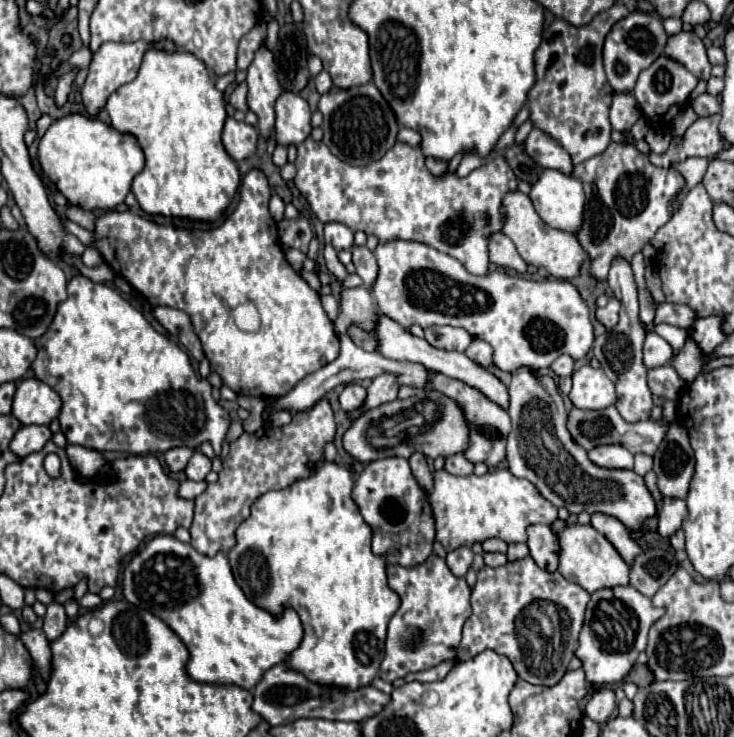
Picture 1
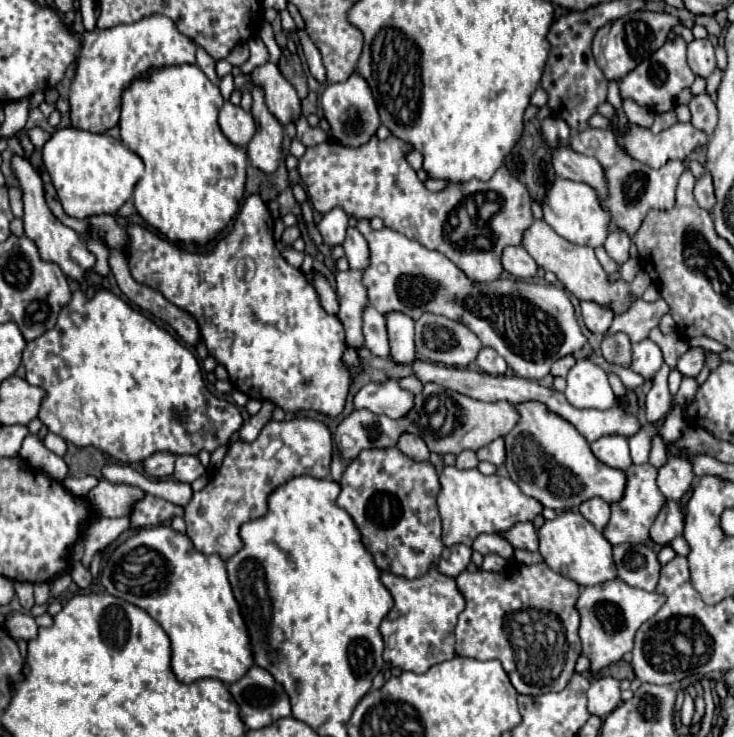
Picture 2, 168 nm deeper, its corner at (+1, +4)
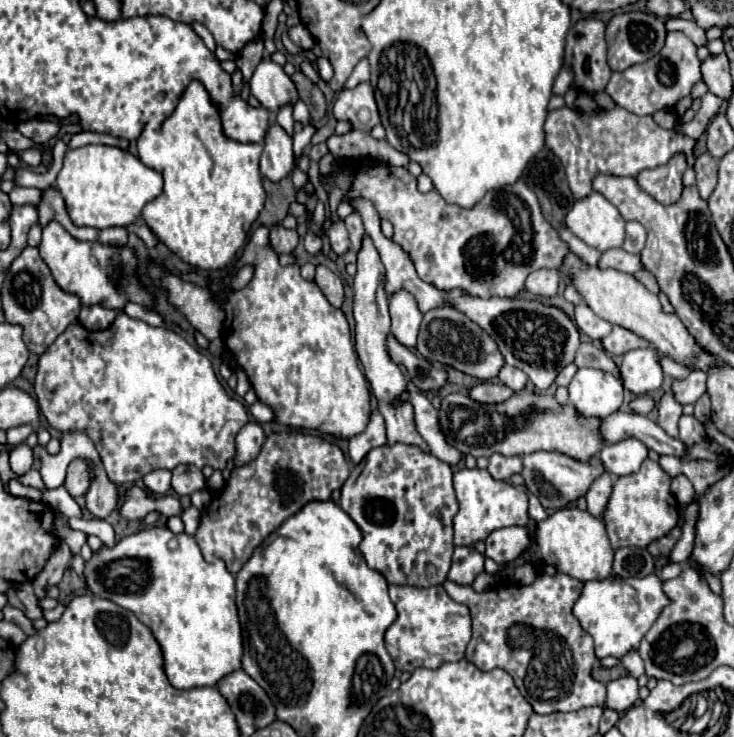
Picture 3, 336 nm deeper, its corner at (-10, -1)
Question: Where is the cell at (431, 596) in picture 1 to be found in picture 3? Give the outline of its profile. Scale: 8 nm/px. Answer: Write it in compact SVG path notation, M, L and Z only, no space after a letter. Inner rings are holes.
M392 584L390 598L398 610L398 618L386 630L384 640L398 670L414 672L418 666L434 670L440 664L464 658L470 640L470 612L464 604L454 602L442 586L418 588Z

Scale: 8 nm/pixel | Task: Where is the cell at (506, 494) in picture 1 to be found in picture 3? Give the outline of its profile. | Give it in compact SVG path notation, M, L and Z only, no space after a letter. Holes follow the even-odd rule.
M462 468L454 474L454 490L460 504L458 514L454 516L454 544L456 546L474 546L480 540L486 540L494 530L506 526L526 526L528 516L528 494L506 480L496 480L488 470L468 470Z

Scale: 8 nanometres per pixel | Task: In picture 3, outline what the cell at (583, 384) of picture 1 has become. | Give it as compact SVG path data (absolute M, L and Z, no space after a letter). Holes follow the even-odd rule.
M580 368L572 378L570 404L582 416L604 418L616 412L624 400L624 386L612 374L596 368Z

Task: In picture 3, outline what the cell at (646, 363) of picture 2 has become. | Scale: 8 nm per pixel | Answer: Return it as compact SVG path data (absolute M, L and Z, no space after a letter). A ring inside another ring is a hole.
M636 348L632 352L626 352L620 372L624 388L628 388L636 396L656 392L664 382L660 354L654 348Z

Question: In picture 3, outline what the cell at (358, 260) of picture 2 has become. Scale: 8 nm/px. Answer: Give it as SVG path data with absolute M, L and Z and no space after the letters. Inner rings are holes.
M350 214L350 216L346 218L346 228L348 228L348 232L350 232L352 250L354 250L354 252L360 252L360 244L362 244L364 234L366 234L364 224L362 224L362 220L360 220L360 214Z

